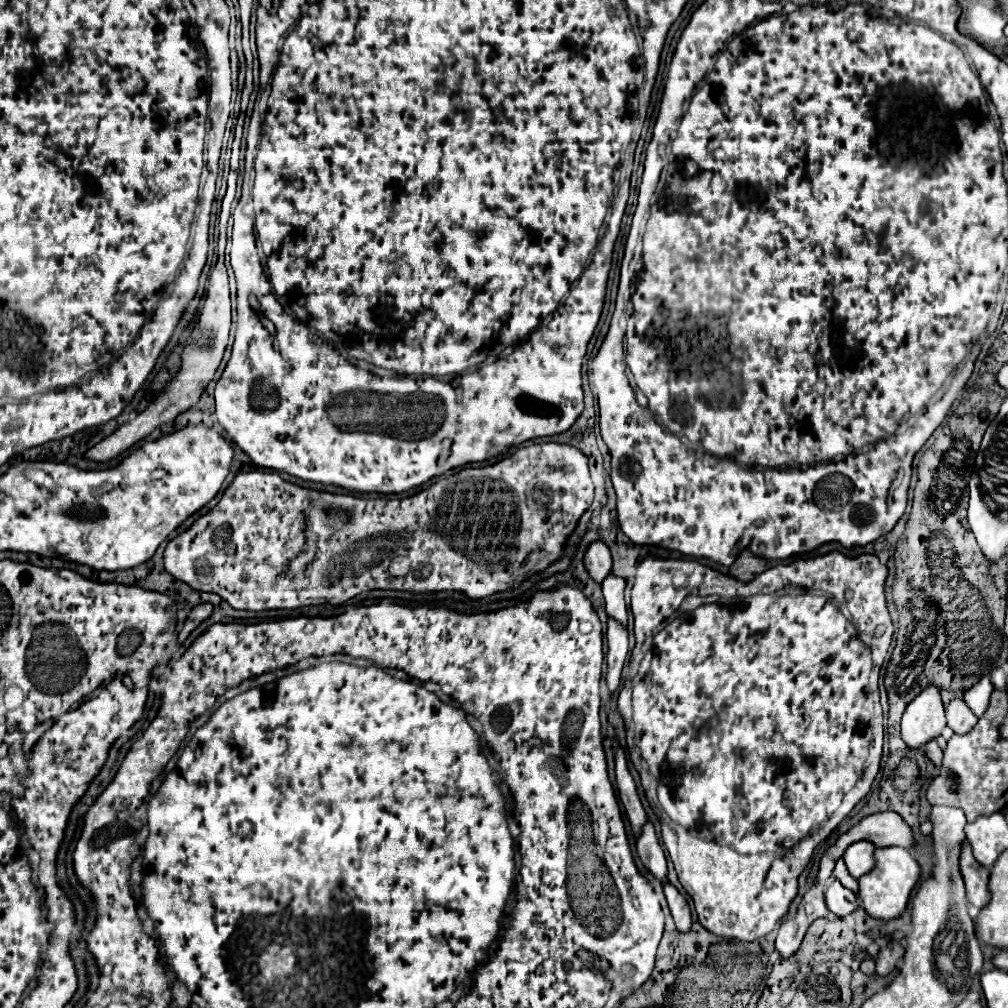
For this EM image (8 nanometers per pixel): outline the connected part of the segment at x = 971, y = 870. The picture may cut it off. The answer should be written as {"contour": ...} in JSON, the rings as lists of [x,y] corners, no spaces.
{"contour":[[[968,841],[964,843],[962,849],[962,857],[960,857],[960,871],[966,883],[966,895],[968,901],[976,907],[976,909],[984,909],[990,901],[990,891],[988,891],[988,879],[990,879],[990,869],[982,867],[970,851]]]}

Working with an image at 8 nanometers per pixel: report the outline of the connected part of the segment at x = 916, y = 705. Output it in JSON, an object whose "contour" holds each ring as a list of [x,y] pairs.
{"contour":[[[928,685],[914,701],[908,703],[902,715],[902,739],[908,747],[922,747],[936,739],[944,725],[946,719],[940,689],[936,685]]]}

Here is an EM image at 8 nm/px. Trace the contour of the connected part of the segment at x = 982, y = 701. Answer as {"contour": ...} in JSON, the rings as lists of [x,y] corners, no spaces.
{"contour":[[[984,675],[984,677],[980,677],[980,681],[976,685],[972,685],[970,689],[964,691],[964,701],[974,711],[976,717],[980,717],[984,713],[984,709],[988,707],[988,697],[990,697],[992,689],[994,689],[994,685],[990,683],[990,677]]]}

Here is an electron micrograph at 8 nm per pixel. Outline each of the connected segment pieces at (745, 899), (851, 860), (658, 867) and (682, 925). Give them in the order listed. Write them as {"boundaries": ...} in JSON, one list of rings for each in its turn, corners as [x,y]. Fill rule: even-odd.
{"boundaries":[[[[832,551],[832,553],[822,555],[822,557],[812,557],[812,559],[798,559],[798,561],[794,561],[792,565],[783,565],[779,563],[764,573],[756,576],[756,579],[754,579],[752,583],[748,583],[748,585],[744,585],[743,582],[731,576],[725,576],[715,569],[704,567],[704,565],[700,565],[700,563],[696,563],[696,561],[684,561],[684,559],[656,559],[656,557],[648,557],[648,559],[644,559],[644,561],[638,565],[636,583],[634,583],[634,587],[632,587],[630,600],[630,610],[634,617],[636,653],[640,653],[640,647],[642,647],[644,639],[654,636],[654,634],[661,630],[663,628],[663,624],[674,613],[671,606],[674,597],[688,597],[688,595],[696,595],[701,592],[703,593],[703,596],[717,595],[721,599],[723,598],[720,603],[712,603],[712,605],[702,605],[702,607],[698,607],[698,609],[696,609],[696,621],[678,619],[678,621],[670,623],[666,629],[662,629],[662,631],[654,637],[654,651],[652,651],[652,653],[646,653],[646,657],[644,657],[644,659],[642,659],[642,663],[640,663],[640,669],[638,669],[636,677],[632,679],[632,683],[634,683],[634,699],[632,699],[631,691],[624,687],[619,691],[617,696],[617,708],[624,720],[630,759],[632,759],[632,763],[634,763],[636,771],[640,773],[642,787],[646,789],[647,800],[650,801],[650,805],[661,823],[661,829],[672,829],[670,826],[678,824],[684,829],[688,829],[688,831],[694,831],[694,833],[698,835],[698,837],[696,837],[696,835],[678,835],[678,837],[677,835],[662,835],[662,839],[664,839],[665,849],[668,851],[670,857],[672,857],[672,861],[674,861],[674,869],[676,869],[676,873],[678,873],[678,879],[681,885],[688,895],[690,895],[692,901],[694,901],[694,907],[696,907],[696,913],[698,913],[700,923],[702,923],[708,931],[712,931],[712,933],[716,933],[716,935],[724,935],[724,937],[738,939],[738,941],[756,941],[756,939],[762,939],[766,933],[770,933],[770,931],[774,929],[774,925],[778,923],[778,919],[780,919],[780,917],[784,917],[784,915],[788,913],[788,907],[790,907],[792,899],[794,899],[794,897],[796,897],[796,893],[798,893],[798,877],[800,877],[800,873],[804,871],[804,867],[808,865],[808,861],[810,861],[810,857],[812,857],[812,851],[814,851],[814,849],[816,849],[816,847],[818,847],[818,845],[820,845],[820,843],[822,843],[822,841],[832,833],[832,829],[834,829],[834,827],[836,827],[844,817],[847,817],[848,813],[852,811],[852,807],[854,807],[854,805],[856,805],[856,803],[858,803],[858,801],[860,801],[860,799],[870,791],[870,785],[873,784],[874,777],[876,777],[876,773],[878,773],[878,769],[880,769],[880,757],[882,757],[884,744],[883,711],[879,696],[879,672],[888,655],[888,650],[894,634],[894,625],[891,620],[890,613],[888,613],[888,609],[886,609],[886,599],[884,599],[884,581],[886,581],[886,577],[888,577],[888,569],[886,569],[886,565],[882,565],[882,563],[878,561],[878,557],[876,557],[876,555],[860,555],[860,557],[852,557],[852,559],[850,559],[850,557],[846,557],[846,555],[838,553],[838,551]],[[786,581],[788,581],[790,589],[800,589],[800,591],[784,593],[784,589],[780,589],[780,583],[784,583],[782,587],[786,587]],[[842,605],[850,611],[850,615],[854,617],[854,623],[852,623],[852,621],[848,621],[848,617],[844,617],[844,607],[842,607]],[[762,851],[774,851],[774,853],[776,853],[769,870],[768,863],[770,863],[770,853],[764,853],[764,855],[742,855],[742,853],[762,853]]],[[[860,841],[860,843],[854,843],[846,849],[844,853],[844,863],[846,863],[846,869],[848,873],[854,877],[854,879],[860,879],[864,873],[868,873],[872,869],[872,863],[874,863],[874,845],[870,841]]],[[[648,819],[640,831],[640,837],[636,841],[636,851],[638,851],[638,857],[642,861],[642,865],[658,879],[662,879],[664,883],[668,881],[666,879],[666,855],[658,843],[658,837],[656,837],[656,831],[654,831],[654,825],[652,821]]],[[[666,883],[664,885],[664,895],[666,895],[666,901],[668,901],[668,907],[670,907],[670,913],[674,917],[674,923],[680,931],[688,931],[692,921],[690,921],[690,907],[688,907],[688,901],[678,893],[678,889],[672,885],[672,883]]]]}

